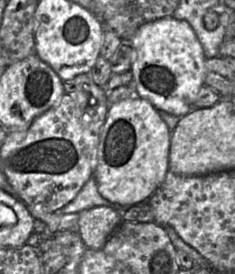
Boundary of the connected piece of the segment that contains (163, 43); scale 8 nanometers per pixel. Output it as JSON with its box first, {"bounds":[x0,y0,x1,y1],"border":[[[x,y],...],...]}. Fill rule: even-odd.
{"bounds":[129,16,205,117],"border":[[[172,16],[156,19],[141,25],[129,40],[133,49],[131,63],[134,94],[149,101],[158,111],[182,117],[194,109],[194,102],[205,80],[205,57],[202,46],[192,27],[185,20]]]}

